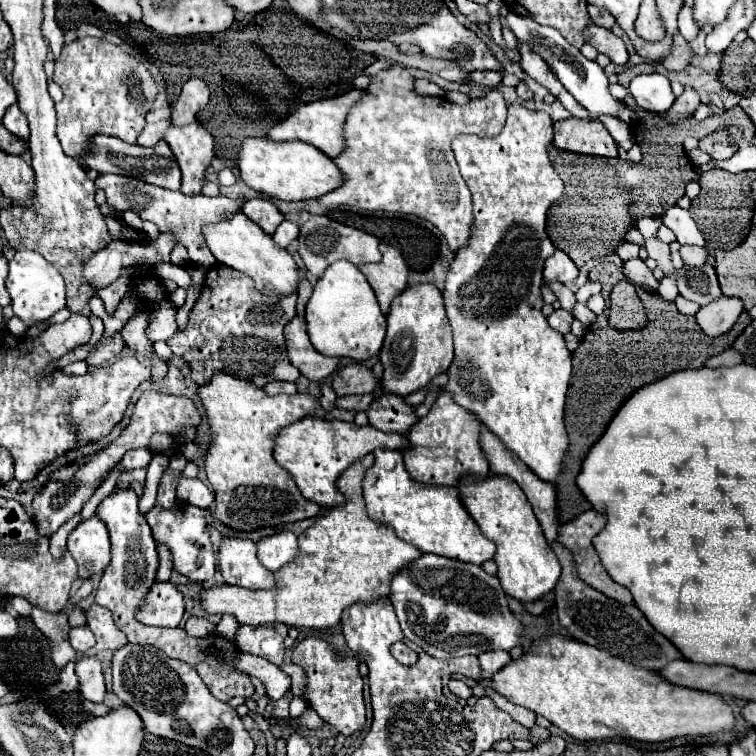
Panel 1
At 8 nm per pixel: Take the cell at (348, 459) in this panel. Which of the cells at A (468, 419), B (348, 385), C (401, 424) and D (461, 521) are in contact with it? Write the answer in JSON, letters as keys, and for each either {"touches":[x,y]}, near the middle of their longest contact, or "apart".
{"A":{"touches":[409,443]},"B":"apart","C":{"touches":[386,431]},"D":{"touches":[387,450]}}

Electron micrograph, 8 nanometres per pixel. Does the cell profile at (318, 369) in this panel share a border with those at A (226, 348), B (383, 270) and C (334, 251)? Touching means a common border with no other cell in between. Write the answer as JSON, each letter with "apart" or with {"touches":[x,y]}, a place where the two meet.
{"A":{"touches":[287,348]},"B":"apart","C":"apart"}

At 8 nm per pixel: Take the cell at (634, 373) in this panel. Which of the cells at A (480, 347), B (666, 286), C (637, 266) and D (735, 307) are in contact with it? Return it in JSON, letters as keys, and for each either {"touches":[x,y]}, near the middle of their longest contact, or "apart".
{"A":{"touches":[564,419]},"B":{"touches":[664,299]},"C":{"touches":[645,289]},"D":{"touches":[718,335]}}

